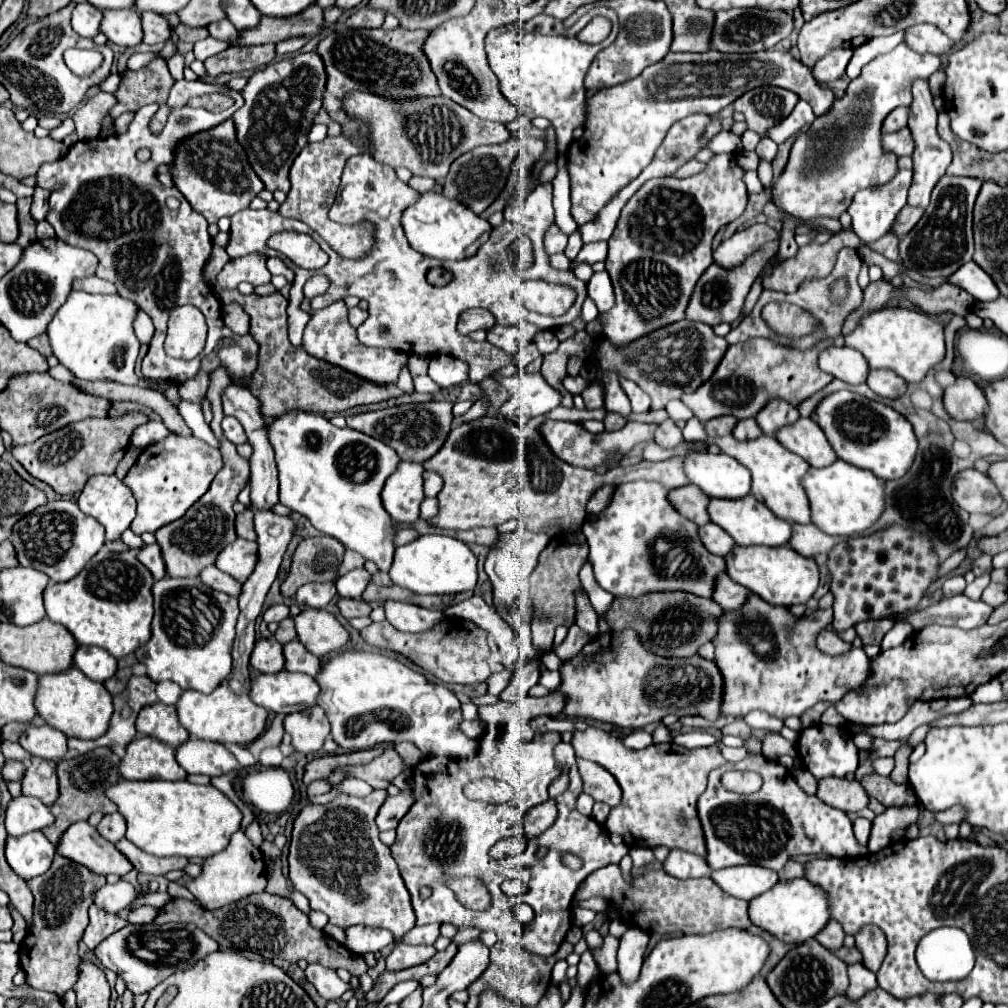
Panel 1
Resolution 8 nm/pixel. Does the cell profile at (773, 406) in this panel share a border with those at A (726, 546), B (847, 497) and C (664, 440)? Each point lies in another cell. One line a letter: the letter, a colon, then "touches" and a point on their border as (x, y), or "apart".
A: apart
B: apart
C: apart

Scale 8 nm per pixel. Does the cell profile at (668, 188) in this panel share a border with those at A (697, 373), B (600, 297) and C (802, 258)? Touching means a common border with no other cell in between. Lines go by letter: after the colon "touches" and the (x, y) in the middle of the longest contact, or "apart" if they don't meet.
A: touches (640, 337)
B: touches (613, 290)
C: apart

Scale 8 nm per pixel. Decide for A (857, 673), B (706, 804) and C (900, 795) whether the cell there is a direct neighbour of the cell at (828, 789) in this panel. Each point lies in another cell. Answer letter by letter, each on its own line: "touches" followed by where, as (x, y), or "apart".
A: apart
B: touches (829, 805)
C: touches (864, 789)

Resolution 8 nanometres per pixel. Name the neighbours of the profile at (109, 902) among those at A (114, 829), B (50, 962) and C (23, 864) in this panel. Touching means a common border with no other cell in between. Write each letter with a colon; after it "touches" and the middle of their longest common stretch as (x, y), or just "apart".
A: apart
B: touches (96, 891)
C: apart

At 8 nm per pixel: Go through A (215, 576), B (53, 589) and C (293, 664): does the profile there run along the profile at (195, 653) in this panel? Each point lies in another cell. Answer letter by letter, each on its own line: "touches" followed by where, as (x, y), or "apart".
A: touches (215, 589)
B: touches (151, 619)
C: apart

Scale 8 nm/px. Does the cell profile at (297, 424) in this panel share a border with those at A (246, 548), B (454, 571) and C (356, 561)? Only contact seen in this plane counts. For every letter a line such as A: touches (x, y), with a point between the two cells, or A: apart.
A: apart
B: touches (392, 559)
C: touches (357, 552)

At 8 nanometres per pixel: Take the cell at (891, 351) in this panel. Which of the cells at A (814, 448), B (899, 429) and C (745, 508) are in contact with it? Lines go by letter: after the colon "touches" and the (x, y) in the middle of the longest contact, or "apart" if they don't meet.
A: apart
B: apart
C: apart

